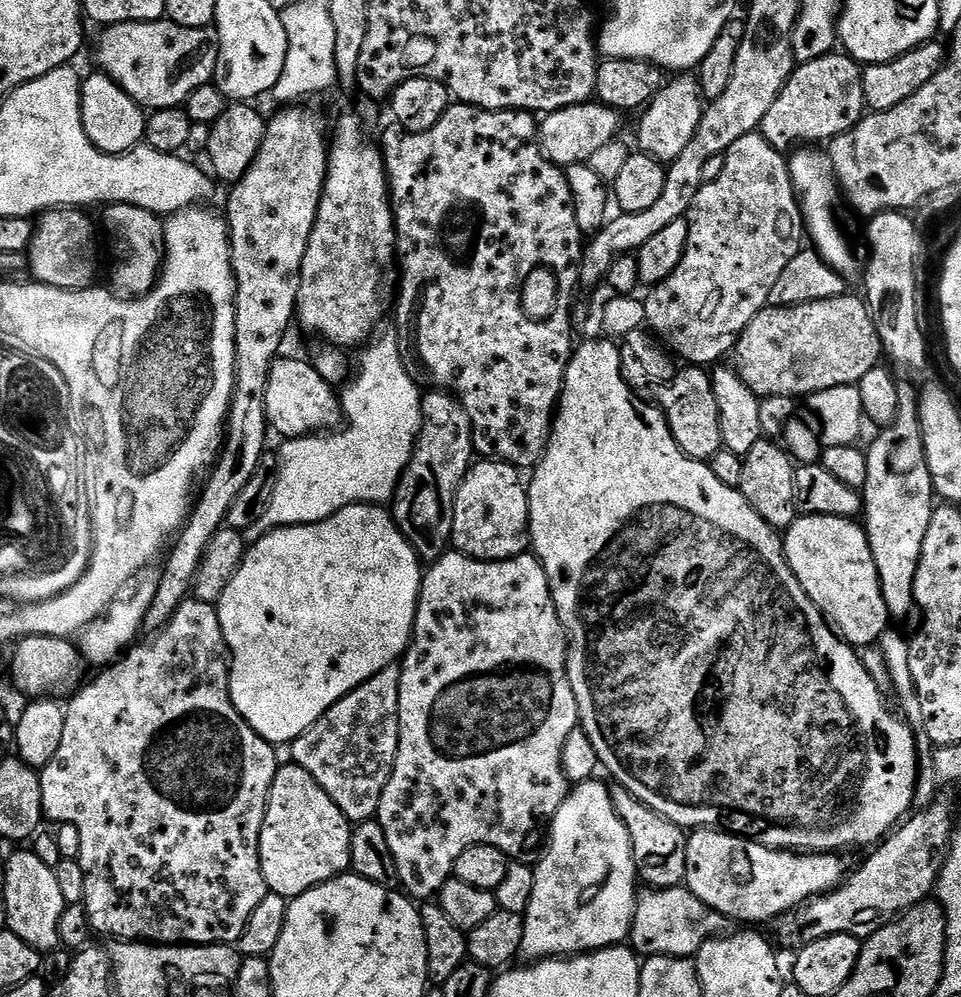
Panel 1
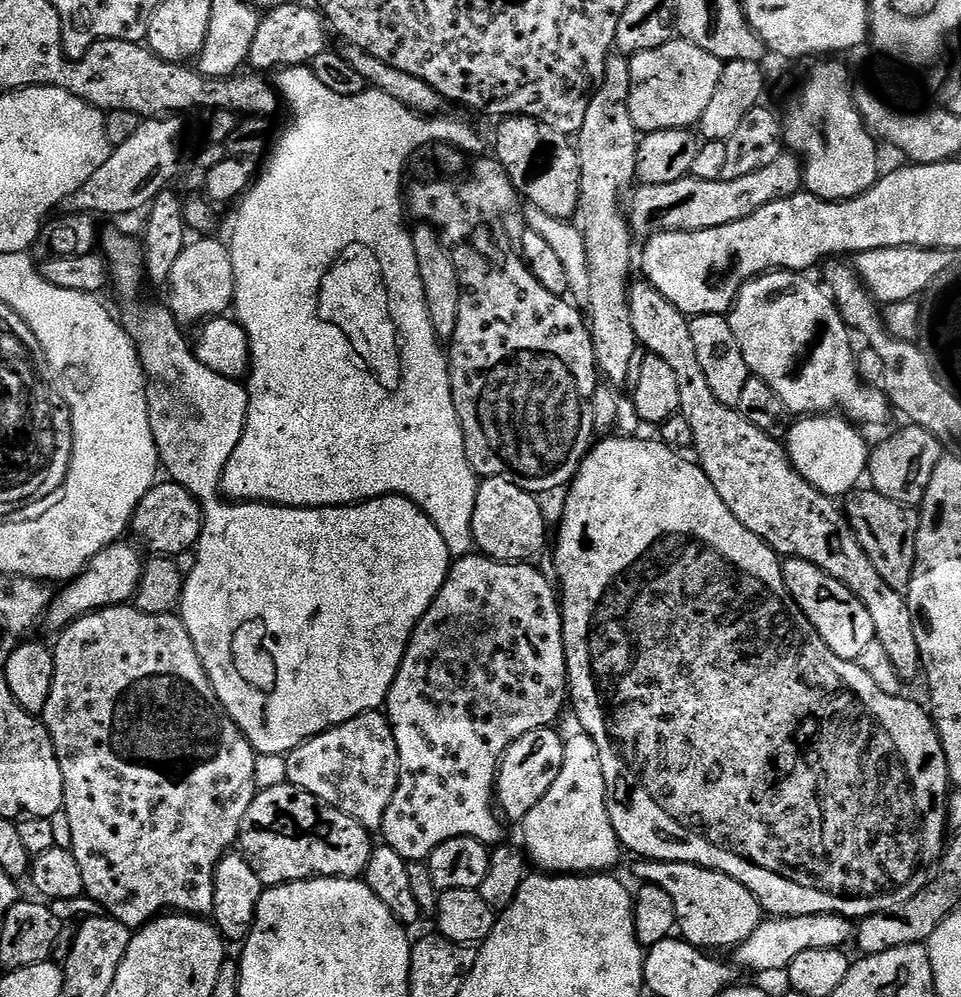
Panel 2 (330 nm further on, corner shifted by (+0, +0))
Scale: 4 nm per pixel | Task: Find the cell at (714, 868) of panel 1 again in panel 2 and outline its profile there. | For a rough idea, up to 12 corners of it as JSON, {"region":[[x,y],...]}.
{"region":[[637,859],[695,948],[733,949],[760,925],[760,899],[718,870]]}

